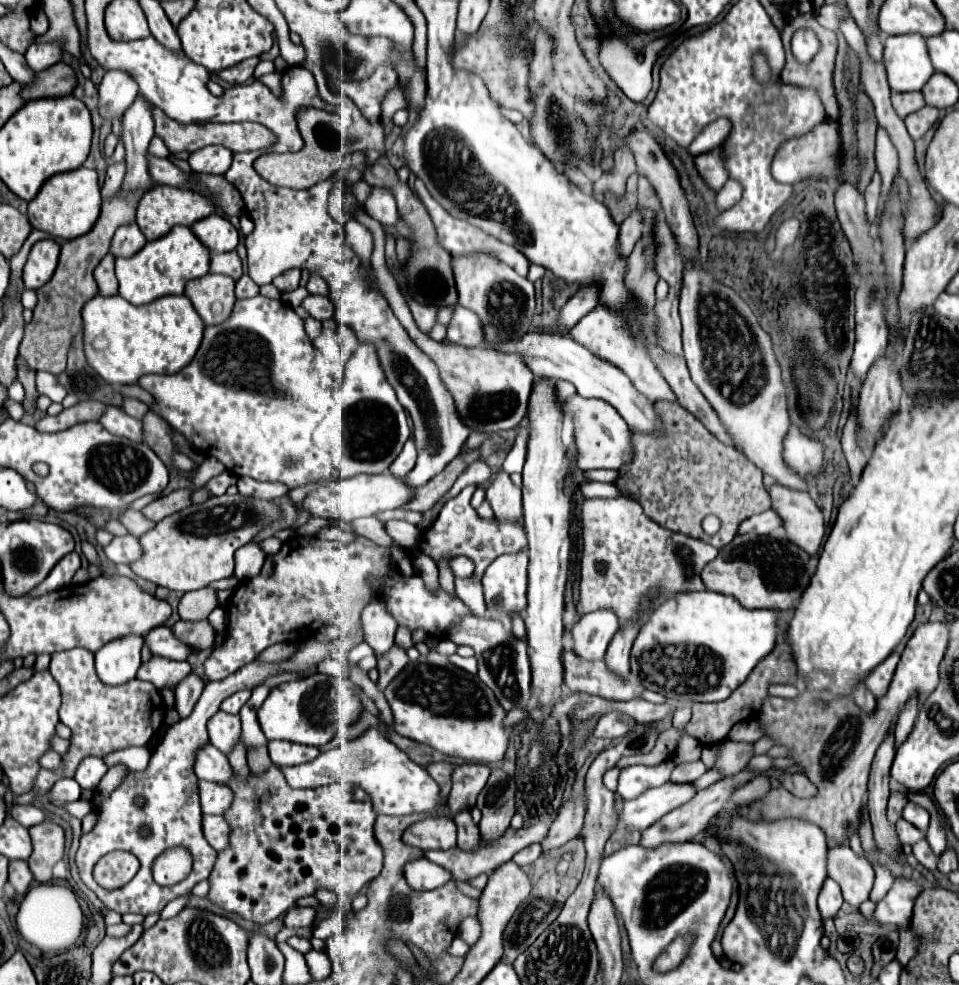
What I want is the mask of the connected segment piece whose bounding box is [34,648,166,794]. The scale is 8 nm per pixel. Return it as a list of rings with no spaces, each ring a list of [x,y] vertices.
[[[84,648],[54,652],[50,660],[50,674],[58,682],[62,692],[62,706],[60,706],[60,722],[66,724],[72,730],[70,738],[70,752],[64,756],[64,770],[52,772],[44,770],[40,772],[34,788],[38,794],[44,794],[54,786],[60,778],[72,778],[78,762],[84,756],[100,756],[114,750],[122,750],[128,746],[146,746],[148,740],[154,736],[154,732],[162,726],[166,704],[156,688],[148,682],[130,680],[128,684],[122,684],[120,688],[112,688],[100,682],[94,670],[94,654]]]

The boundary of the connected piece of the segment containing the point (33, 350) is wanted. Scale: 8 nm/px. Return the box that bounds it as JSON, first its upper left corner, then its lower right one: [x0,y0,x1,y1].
[20,194,138,374]

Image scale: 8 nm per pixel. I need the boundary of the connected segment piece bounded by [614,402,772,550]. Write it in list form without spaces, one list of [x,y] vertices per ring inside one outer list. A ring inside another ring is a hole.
[[[656,402],[654,410],[662,418],[664,432],[656,436],[656,434],[642,434],[642,432],[630,430],[634,456],[632,456],[630,462],[626,462],[618,470],[620,478],[614,484],[616,484],[616,488],[620,490],[622,496],[640,502],[644,514],[648,518],[652,518],[656,524],[660,524],[660,526],[664,526],[664,528],[668,528],[672,532],[704,540],[706,544],[712,544],[714,548],[720,550],[728,542],[732,542],[732,538],[738,532],[738,526],[746,518],[772,508],[770,494],[762,484],[762,472],[754,464],[748,464],[748,458],[740,450],[736,450],[734,446],[722,444],[710,430],[706,430],[706,426],[698,418],[694,418],[680,404]],[[708,514],[718,516],[720,524],[722,524],[718,534],[714,534],[714,536],[706,536],[702,532],[702,526],[700,526],[702,518],[708,516]]]

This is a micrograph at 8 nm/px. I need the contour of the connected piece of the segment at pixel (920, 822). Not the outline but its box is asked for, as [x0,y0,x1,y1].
[902,802,930,832]

